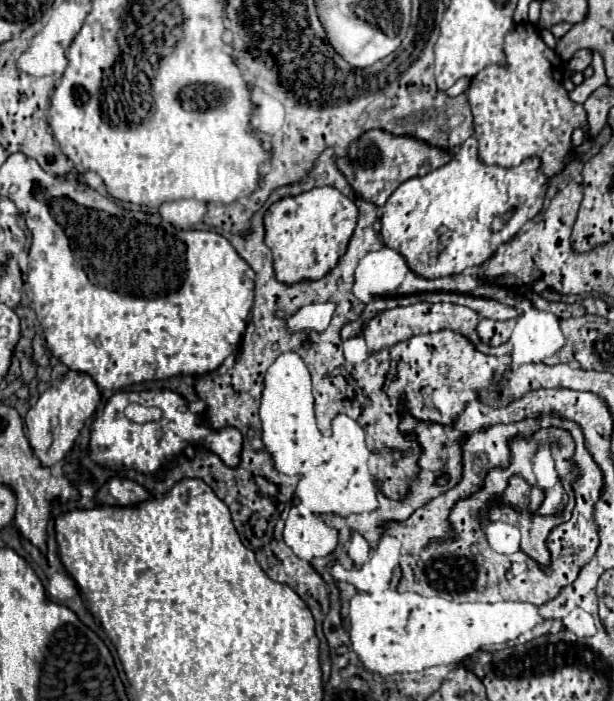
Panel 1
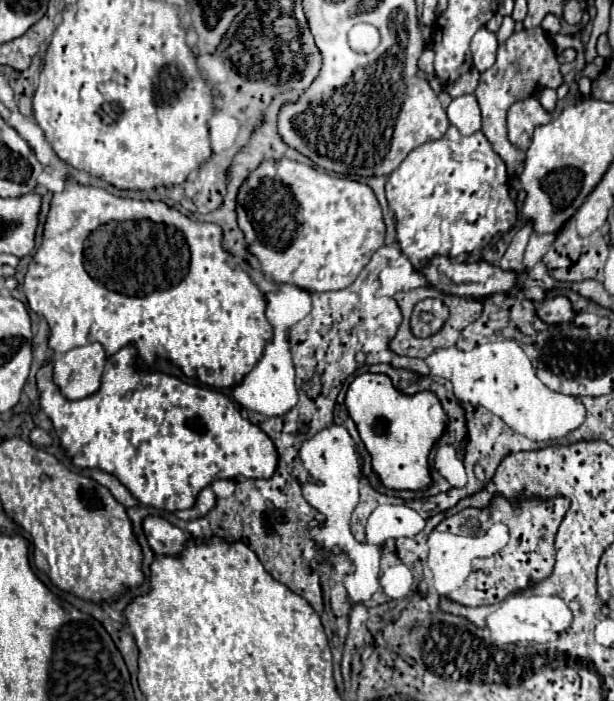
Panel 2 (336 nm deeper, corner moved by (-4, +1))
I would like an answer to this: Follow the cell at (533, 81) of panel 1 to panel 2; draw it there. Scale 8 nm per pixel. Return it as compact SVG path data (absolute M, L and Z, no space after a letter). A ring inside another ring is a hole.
M536 27L536 29L524 29L520 33L512 33L504 45L498 47L496 63L480 75L480 83L474 91L474 97L480 105L482 111L482 133L486 139L492 143L494 151L502 157L502 161L508 167L508 175L520 175L522 163L524 163L524 151L516 149L508 141L506 133L506 111L508 107L518 101L532 97L538 87L552 87L556 89L562 85L562 75L560 75L560 63L556 61L556 51L552 43L548 41L546 33Z

